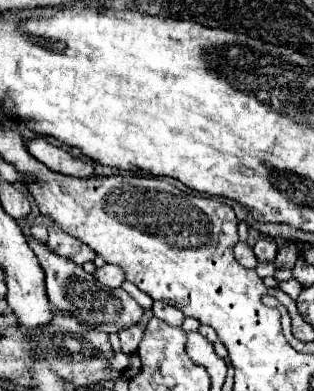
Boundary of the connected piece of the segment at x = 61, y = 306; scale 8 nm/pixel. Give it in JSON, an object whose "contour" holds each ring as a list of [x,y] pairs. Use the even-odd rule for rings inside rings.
{"contour":[[[28,237],[28,245],[36,253],[36,257],[46,273],[48,299],[50,299],[52,307],[56,307],[60,313],[72,315],[78,319],[78,323],[84,323],[84,327],[92,327],[92,329],[98,329],[104,333],[118,333],[120,329],[136,325],[140,321],[144,309],[122,287],[118,287],[118,289],[104,287],[90,273],[86,273],[80,265],[54,255],[52,251],[48,251],[48,247],[38,243],[34,237]]]}

